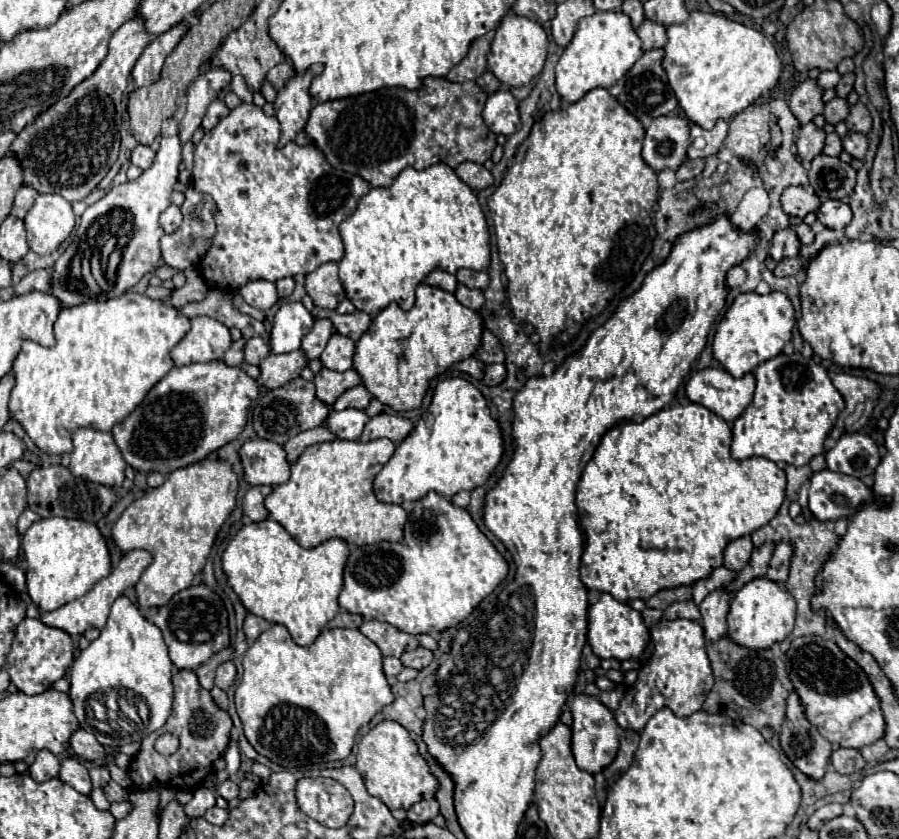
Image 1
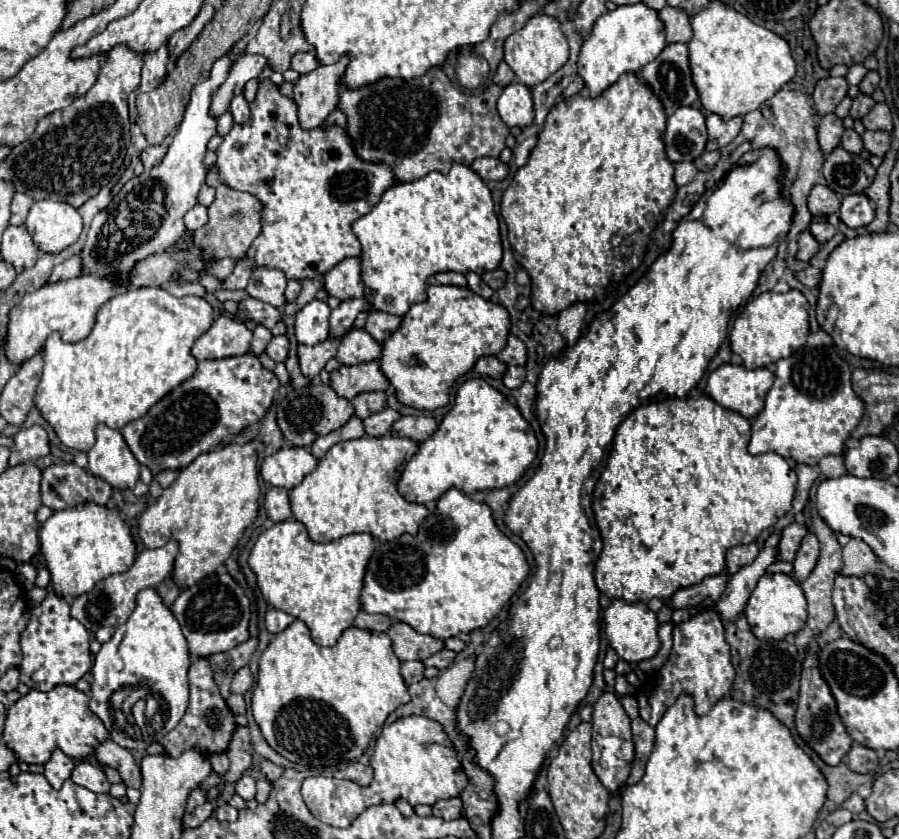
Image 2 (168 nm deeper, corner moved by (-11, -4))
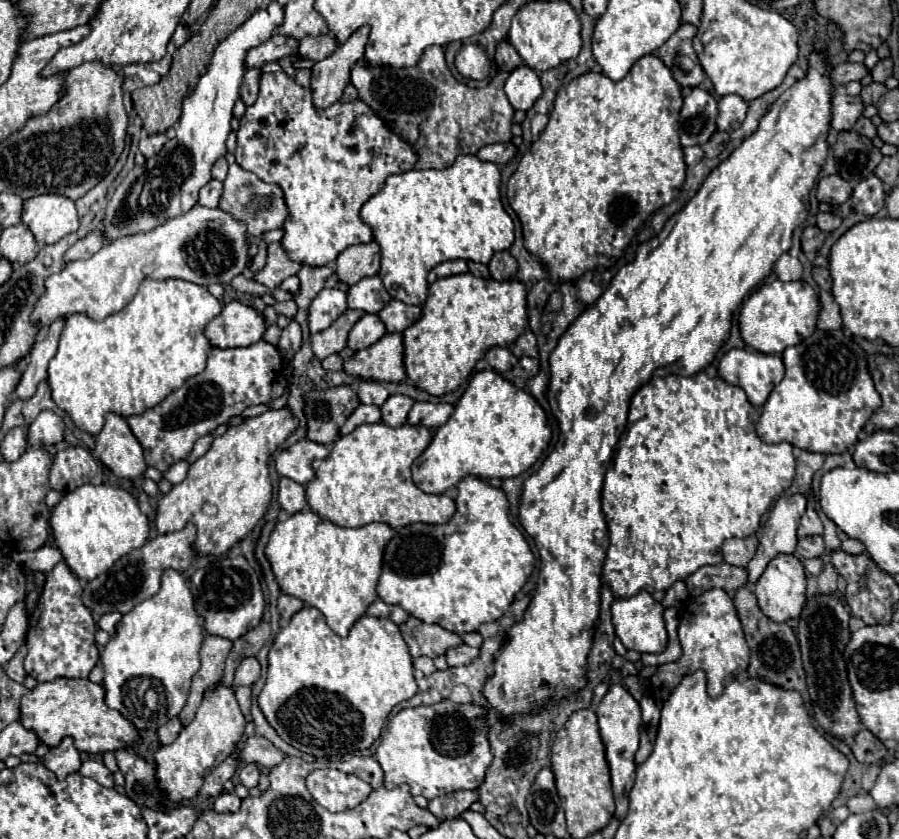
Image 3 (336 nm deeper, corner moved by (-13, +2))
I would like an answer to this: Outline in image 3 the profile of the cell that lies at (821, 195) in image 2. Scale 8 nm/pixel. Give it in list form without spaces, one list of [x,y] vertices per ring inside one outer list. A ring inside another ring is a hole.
[[[829,175],[829,177],[823,177],[817,185],[817,199],[823,201],[823,203],[831,203],[831,205],[837,205],[837,203],[845,203],[849,197],[851,197],[851,185],[839,177],[839,175]]]

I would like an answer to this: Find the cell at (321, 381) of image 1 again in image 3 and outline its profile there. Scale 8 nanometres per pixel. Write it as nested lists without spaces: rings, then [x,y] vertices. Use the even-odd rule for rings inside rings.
[[[387,333],[371,347],[357,351],[345,361],[345,371],[363,379],[399,383],[401,379],[405,379],[403,335]]]

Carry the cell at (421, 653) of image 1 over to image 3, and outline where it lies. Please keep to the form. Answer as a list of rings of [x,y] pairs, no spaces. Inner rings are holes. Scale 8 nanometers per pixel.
[[[459,645],[455,649],[447,651],[447,663],[449,667],[459,667],[459,665],[469,665],[479,657],[479,649],[469,647],[469,645]]]

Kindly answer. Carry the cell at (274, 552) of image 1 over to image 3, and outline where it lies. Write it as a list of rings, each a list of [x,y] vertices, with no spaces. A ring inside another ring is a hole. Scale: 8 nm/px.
[[[303,509],[295,515],[291,515],[287,521],[279,521],[275,531],[271,533],[271,539],[265,547],[265,555],[271,561],[273,573],[277,577],[277,583],[283,593],[299,597],[311,607],[317,607],[325,619],[327,625],[341,637],[347,637],[349,629],[355,625],[355,621],[367,611],[367,607],[377,599],[377,581],[383,569],[383,553],[387,543],[395,531],[387,523],[369,523],[363,527],[339,527],[331,523],[329,519],[313,513],[311,509]]]

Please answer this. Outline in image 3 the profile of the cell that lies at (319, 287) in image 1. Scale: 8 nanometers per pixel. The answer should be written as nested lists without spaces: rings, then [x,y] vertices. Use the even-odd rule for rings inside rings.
[[[371,241],[367,245],[347,247],[337,257],[337,275],[343,283],[355,285],[363,277],[371,277],[379,273],[379,245]]]

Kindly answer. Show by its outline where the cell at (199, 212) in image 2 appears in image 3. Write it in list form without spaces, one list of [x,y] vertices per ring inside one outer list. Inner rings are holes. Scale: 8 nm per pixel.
[[[211,179],[199,193],[199,203],[201,205],[207,205],[207,207],[217,207],[219,205],[219,199],[221,199],[221,193],[223,193],[223,181],[217,181],[217,179]]]

